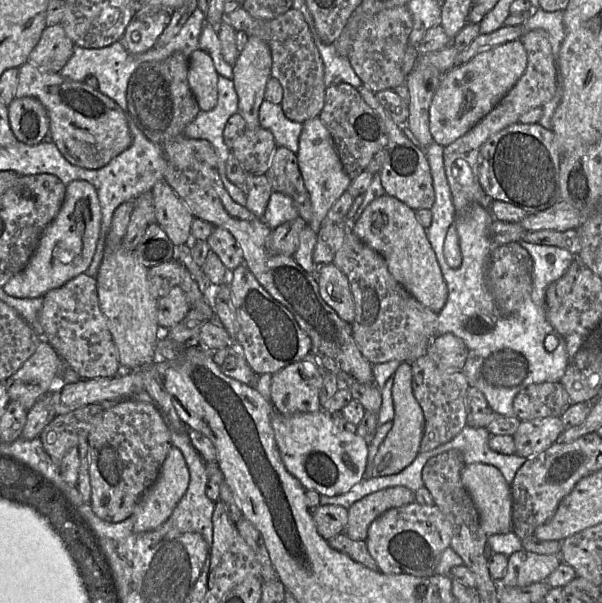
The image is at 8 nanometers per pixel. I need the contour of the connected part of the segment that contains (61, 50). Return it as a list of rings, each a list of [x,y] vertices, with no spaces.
[[[47,26],[29,61],[43,71],[59,73],[74,53],[74,42],[67,36],[63,26]]]

